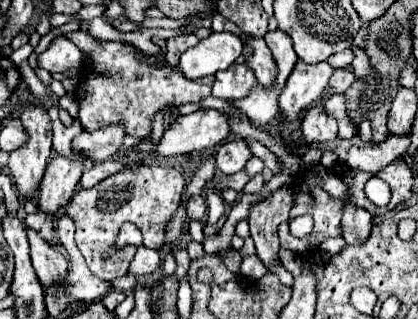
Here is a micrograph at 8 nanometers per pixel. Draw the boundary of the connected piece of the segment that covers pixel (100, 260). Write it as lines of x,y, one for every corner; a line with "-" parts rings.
139,164
137,168
127,168
123,172
111,174
89,190
79,190
63,208
63,214
73,218
77,226
77,248
81,250
89,270
101,280
115,280
127,274
137,246
125,246
121,250
115,250
117,234
123,222
133,222
137,228
141,228
145,248
161,250
165,244
163,230
181,202
185,184
187,182
183,174
171,166
165,168

